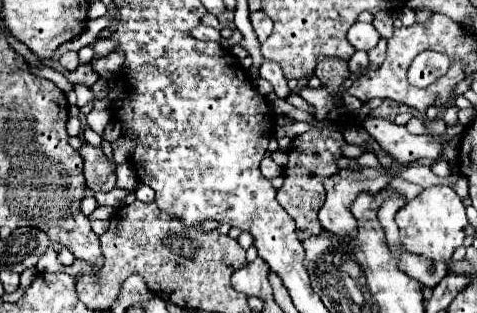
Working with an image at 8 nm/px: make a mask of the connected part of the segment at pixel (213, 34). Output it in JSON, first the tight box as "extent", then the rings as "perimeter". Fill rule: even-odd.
{"extent":[191,25,221,41],"perimeter":[[[199,25],[199,27],[195,27],[193,31],[191,31],[191,35],[195,37],[195,39],[201,39],[201,41],[221,41],[221,33],[219,33],[219,29],[213,29],[213,27],[207,27],[207,25]]]}

